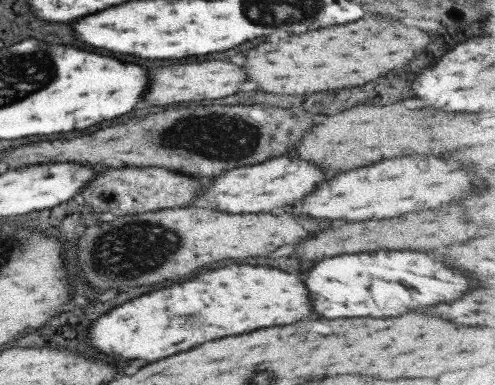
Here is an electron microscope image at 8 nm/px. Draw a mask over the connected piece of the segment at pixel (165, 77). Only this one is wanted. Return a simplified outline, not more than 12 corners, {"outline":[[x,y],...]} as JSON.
{"outline":[[221,60],[149,72],[143,102],[223,98],[245,76]]}

